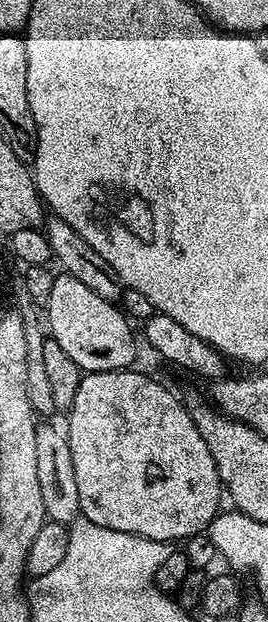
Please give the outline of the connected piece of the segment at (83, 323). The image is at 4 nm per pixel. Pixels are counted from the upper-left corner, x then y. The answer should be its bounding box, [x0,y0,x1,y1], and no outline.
[46,272,136,373]

